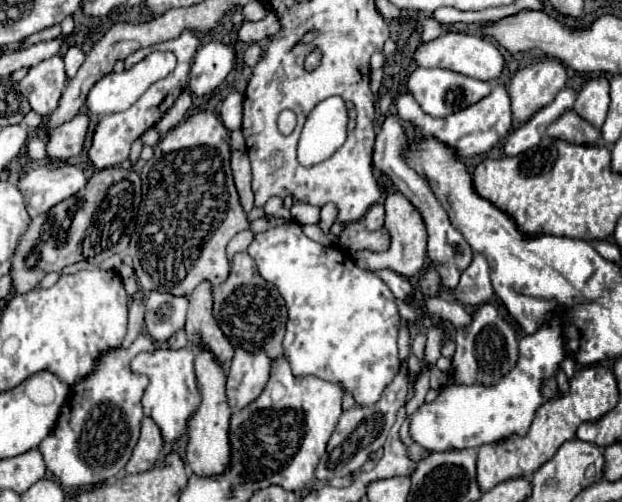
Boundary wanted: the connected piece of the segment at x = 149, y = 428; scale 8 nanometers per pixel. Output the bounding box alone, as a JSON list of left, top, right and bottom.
[125,417,163,473]

